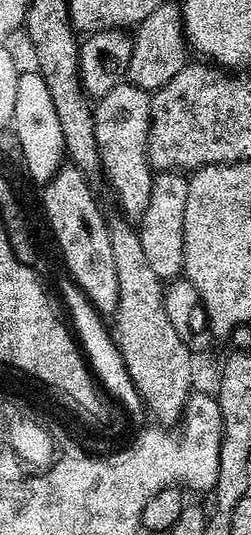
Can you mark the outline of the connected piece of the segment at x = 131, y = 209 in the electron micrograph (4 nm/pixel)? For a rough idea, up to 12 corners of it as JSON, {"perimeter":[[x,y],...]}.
{"perimeter":[[115,85],[94,105],[96,142],[123,216],[151,197],[149,94]]}

